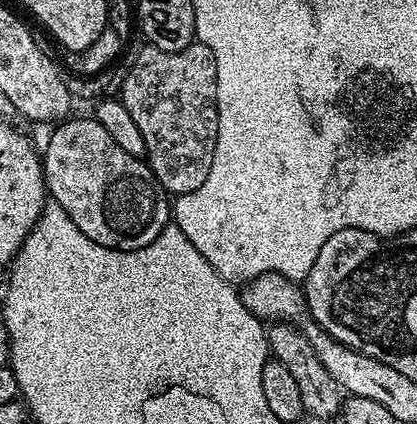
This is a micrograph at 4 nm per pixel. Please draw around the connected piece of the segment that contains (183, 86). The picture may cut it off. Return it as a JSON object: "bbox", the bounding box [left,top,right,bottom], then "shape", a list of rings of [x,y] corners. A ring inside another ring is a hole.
{"bbox":[119,42,217,197],"shape":[[[194,42],[183,50],[168,52],[146,43],[137,52],[125,81],[121,84],[119,98],[127,106],[127,114],[135,118],[139,134],[143,134],[145,156],[149,169],[166,193],[174,197],[199,190],[215,154],[217,141],[217,63],[215,54],[205,44]]]}

